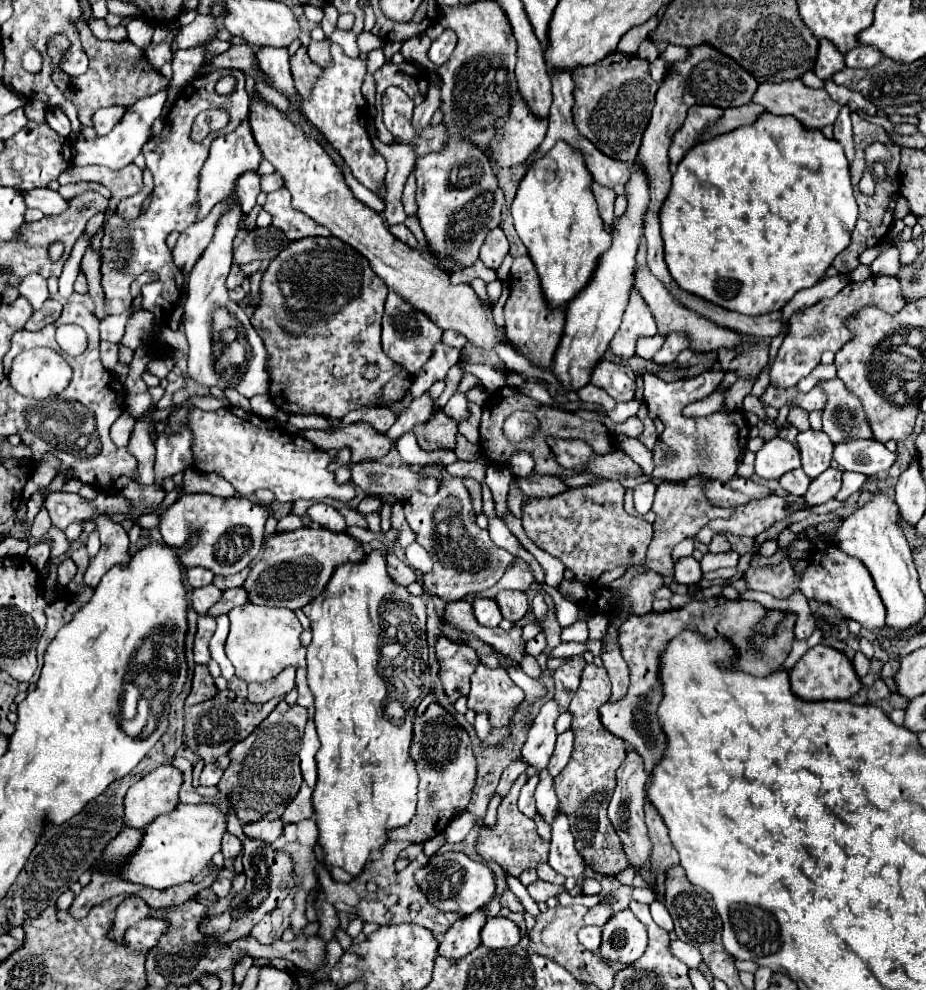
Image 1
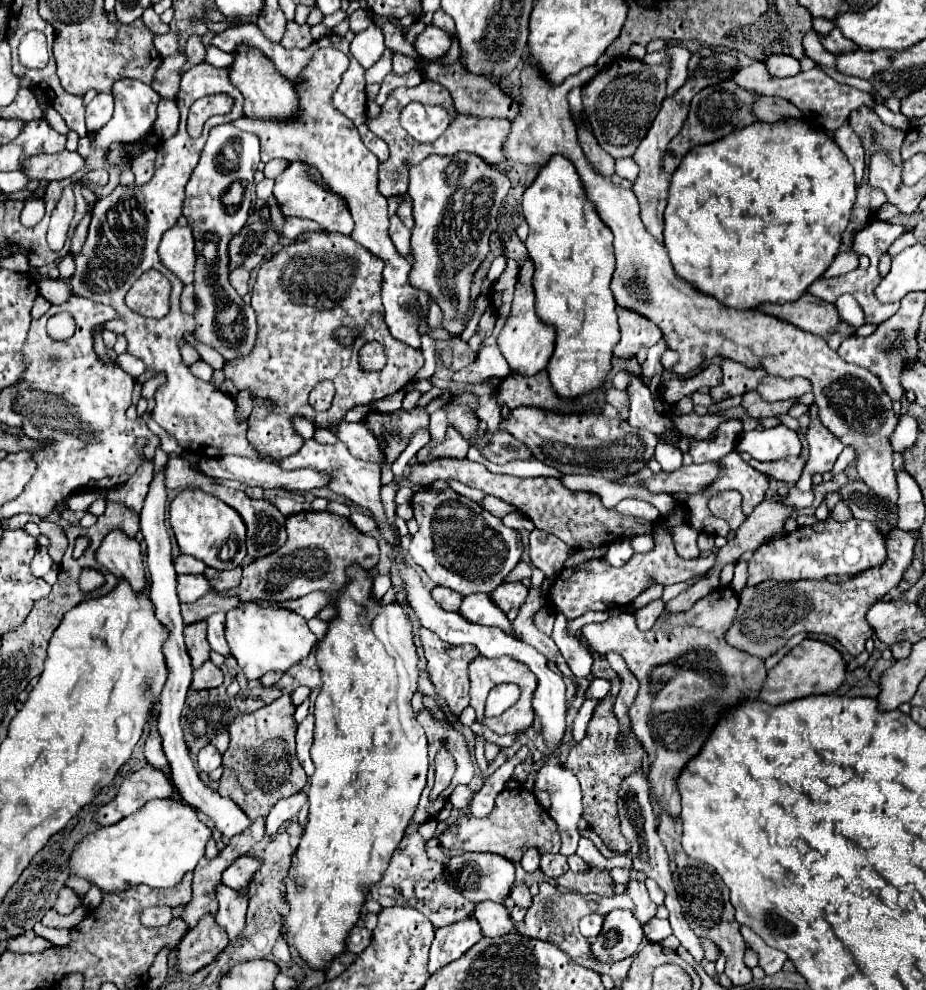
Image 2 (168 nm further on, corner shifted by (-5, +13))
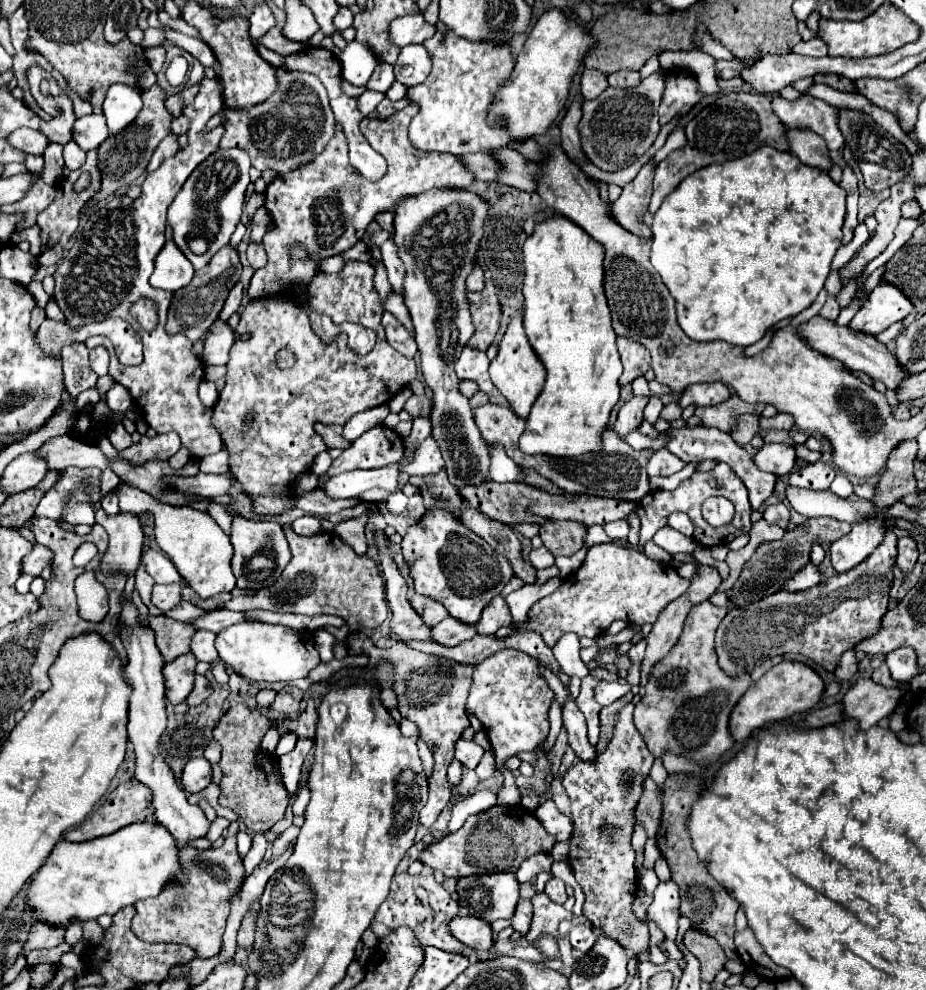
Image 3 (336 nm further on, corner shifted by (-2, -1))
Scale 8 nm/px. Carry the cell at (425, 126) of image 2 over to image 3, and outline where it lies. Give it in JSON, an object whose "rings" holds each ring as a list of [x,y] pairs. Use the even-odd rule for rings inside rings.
{"rings":[[[452,30],[448,34],[436,32],[424,42],[432,56],[432,72],[426,82],[408,90],[408,98],[420,104],[420,112],[410,122],[410,142],[416,150],[424,152],[450,152],[450,154],[470,154],[470,152],[490,152],[490,148],[504,148],[510,140],[506,126],[500,122],[488,124],[488,110],[494,104],[496,94],[502,90],[504,80],[510,78],[514,68],[514,58],[508,46],[492,46],[490,42],[468,42],[456,36]]]}

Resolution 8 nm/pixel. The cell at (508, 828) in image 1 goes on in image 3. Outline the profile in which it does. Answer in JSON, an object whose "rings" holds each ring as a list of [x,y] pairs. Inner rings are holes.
{"rings":[[[492,806],[486,812],[472,814],[464,822],[464,826],[446,838],[430,844],[420,860],[428,864],[432,870],[442,872],[444,876],[460,878],[472,874],[490,874],[490,872],[516,872],[520,864],[532,854],[550,854],[556,844],[554,836],[550,836],[538,818],[522,806]]]}

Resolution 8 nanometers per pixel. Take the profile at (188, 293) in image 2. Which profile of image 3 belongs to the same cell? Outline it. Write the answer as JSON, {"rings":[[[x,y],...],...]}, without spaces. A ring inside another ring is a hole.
{"rings":[[[234,246],[222,248],[210,260],[210,264],[206,268],[202,268],[194,274],[192,282],[186,288],[180,288],[174,292],[174,300],[168,310],[166,330],[170,334],[184,334],[192,342],[200,340],[204,336],[204,332],[212,326],[212,322],[218,318],[218,314],[224,306],[224,300],[226,300],[230,288],[234,288],[234,284],[240,280],[240,274],[242,274],[242,264],[240,264],[238,250]]]}

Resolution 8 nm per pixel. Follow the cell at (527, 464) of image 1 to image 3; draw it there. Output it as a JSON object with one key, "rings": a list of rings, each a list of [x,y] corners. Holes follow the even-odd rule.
{"rings":[[[464,348],[460,358],[456,360],[456,376],[458,378],[470,378],[474,382],[478,382],[480,390],[486,394],[492,394],[494,384],[488,376],[488,364],[490,360],[486,358],[484,352],[480,350],[472,350],[472,348]]]}

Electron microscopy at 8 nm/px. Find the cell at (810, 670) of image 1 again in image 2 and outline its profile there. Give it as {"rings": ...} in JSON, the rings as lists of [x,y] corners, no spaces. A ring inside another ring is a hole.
{"rings":[[[807,638],[801,644],[797,644],[789,654],[785,654],[775,668],[767,672],[765,684],[761,686],[755,698],[777,706],[777,704],[785,704],[791,700],[813,696],[813,694],[831,694],[843,684],[845,674],[847,674],[845,660],[833,646]]]}

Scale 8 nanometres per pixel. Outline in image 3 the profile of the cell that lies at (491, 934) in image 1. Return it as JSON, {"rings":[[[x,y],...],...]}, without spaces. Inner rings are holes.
{"rings":[[[456,916],[450,922],[450,932],[464,942],[466,946],[474,948],[474,950],[490,950],[490,946],[494,944],[494,934],[492,934],[492,926],[486,924],[484,920],[478,920],[476,916]]]}

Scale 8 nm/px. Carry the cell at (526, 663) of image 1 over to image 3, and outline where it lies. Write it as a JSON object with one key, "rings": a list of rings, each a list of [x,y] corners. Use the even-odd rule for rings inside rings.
{"rings":[[[553,698],[548,714],[550,734],[548,734],[548,740],[546,740],[546,744],[544,744],[546,750],[550,750],[550,748],[554,746],[554,740],[556,740],[556,736],[558,736],[558,732],[560,732],[561,727],[563,726],[561,706],[557,703],[555,698]]]}

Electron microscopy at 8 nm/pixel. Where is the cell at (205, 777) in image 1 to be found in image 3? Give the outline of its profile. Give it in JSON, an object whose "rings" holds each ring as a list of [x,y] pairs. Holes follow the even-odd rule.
{"rings":[[[192,758],[182,772],[182,784],[186,792],[200,792],[212,782],[212,764],[202,758]]]}

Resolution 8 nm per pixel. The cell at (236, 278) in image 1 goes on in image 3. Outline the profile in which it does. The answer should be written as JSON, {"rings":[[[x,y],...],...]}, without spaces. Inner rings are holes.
{"rings":[[[250,242],[248,246],[248,262],[254,270],[262,268],[266,264],[266,252],[264,252],[264,246],[262,244],[256,244],[256,242]]]}

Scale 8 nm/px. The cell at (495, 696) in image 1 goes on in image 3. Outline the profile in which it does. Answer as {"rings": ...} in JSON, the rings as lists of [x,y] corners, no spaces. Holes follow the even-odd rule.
{"rings":[[[500,650],[480,662],[472,674],[472,686],[466,700],[466,712],[480,720],[486,730],[494,756],[496,768],[504,774],[504,785],[497,793],[497,804],[501,806],[518,806],[521,795],[515,784],[515,777],[504,768],[504,760],[518,752],[532,752],[548,734],[548,710],[554,692],[544,682],[538,672],[536,660],[528,654],[516,654],[516,650]]]}

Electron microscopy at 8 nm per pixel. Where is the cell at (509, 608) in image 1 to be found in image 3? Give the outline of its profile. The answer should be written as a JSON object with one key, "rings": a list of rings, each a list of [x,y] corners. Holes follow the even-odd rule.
{"rings":[[[496,596],[482,612],[482,618],[478,620],[476,628],[478,634],[496,634],[496,630],[500,626],[512,626],[512,614],[510,608],[506,604],[506,600],[502,596]]]}

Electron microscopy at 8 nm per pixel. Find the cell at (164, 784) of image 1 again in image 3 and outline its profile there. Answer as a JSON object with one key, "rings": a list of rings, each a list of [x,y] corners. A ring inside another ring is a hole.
{"rings":[[[130,780],[126,784],[120,784],[108,796],[104,806],[100,806],[96,812],[92,812],[92,816],[88,816],[76,830],[68,832],[64,838],[70,840],[70,842],[86,842],[86,840],[92,840],[92,838],[108,836],[108,834],[112,834],[112,832],[128,826],[128,824],[152,818],[152,812],[154,812],[154,806],[152,806],[152,792],[150,792],[150,788],[146,788],[146,784],[142,784],[138,780]]]}

